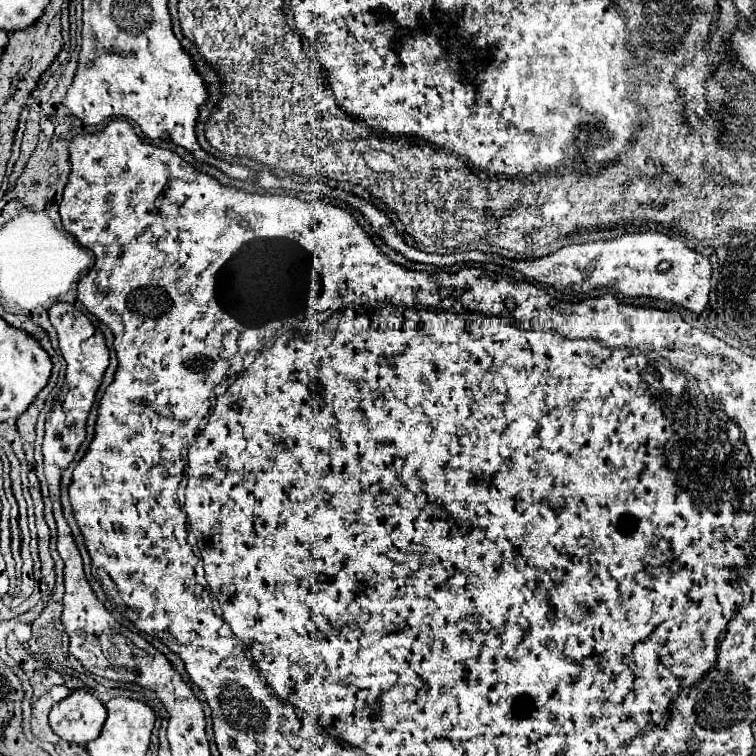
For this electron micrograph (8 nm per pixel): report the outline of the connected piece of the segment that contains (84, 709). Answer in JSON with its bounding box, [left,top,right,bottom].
[50,690,106,744]

